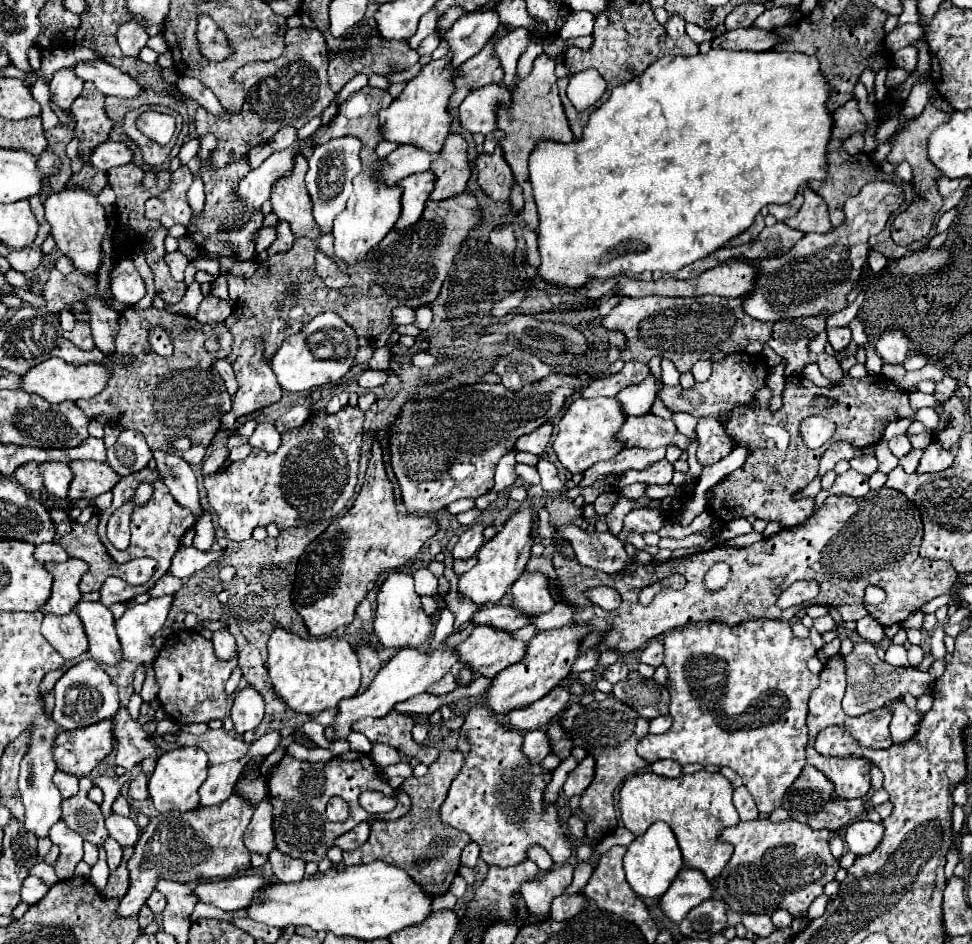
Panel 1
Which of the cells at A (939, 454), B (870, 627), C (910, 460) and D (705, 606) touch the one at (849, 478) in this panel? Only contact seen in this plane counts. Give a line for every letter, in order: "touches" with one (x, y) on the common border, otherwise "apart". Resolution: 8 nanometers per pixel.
A: apart
B: apart
C: apart
D: touches (841, 493)

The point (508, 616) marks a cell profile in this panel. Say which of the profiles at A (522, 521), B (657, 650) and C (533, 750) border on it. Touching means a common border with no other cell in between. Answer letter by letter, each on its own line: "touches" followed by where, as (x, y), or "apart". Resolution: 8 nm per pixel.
A: touches (489, 606)
B: apart
C: apart

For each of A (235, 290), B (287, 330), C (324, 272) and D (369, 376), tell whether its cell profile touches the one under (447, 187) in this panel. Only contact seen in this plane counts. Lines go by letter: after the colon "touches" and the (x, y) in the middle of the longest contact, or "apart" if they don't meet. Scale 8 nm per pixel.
A: apart
B: touches (447, 198)
C: apart
D: apart

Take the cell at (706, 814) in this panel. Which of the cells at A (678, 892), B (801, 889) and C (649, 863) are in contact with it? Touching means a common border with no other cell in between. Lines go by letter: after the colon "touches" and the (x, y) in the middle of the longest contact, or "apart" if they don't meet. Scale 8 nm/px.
A: touches (699, 871)
B: touches (726, 842)
C: touches (673, 833)

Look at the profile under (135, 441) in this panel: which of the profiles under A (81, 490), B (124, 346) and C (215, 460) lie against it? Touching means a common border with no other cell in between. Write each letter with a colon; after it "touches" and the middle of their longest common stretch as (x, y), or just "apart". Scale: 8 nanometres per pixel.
A: touches (113, 468)
B: touches (143, 435)
C: apart

